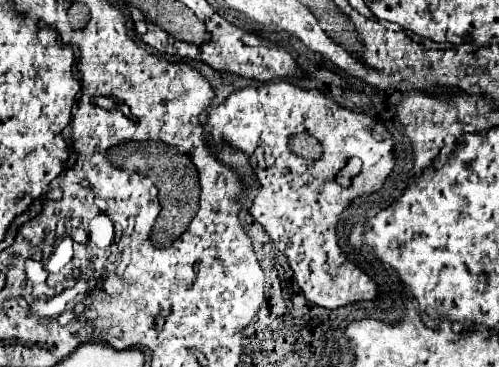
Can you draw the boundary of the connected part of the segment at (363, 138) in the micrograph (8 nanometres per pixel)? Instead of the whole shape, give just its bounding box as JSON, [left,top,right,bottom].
[206,81,394,309]

